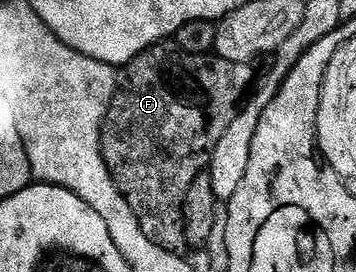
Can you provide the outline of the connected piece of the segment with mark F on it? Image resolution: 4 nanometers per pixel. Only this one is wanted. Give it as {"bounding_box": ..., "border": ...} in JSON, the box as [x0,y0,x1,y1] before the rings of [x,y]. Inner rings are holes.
{"bounding_box":[99,42,257,256],"border":[[[171,42],[145,49],[140,56],[118,69],[115,93],[103,119],[103,130],[99,133],[99,153],[103,155],[117,190],[125,202],[129,202],[129,210],[133,210],[141,230],[145,230],[145,238],[157,242],[161,250],[169,250],[178,256],[188,251],[183,213],[185,194],[189,194],[193,178],[208,171],[217,142],[221,142],[225,130],[233,126],[233,118],[239,115],[257,76],[253,69],[251,64],[229,62],[214,54],[185,54],[185,50],[176,48]]]}

